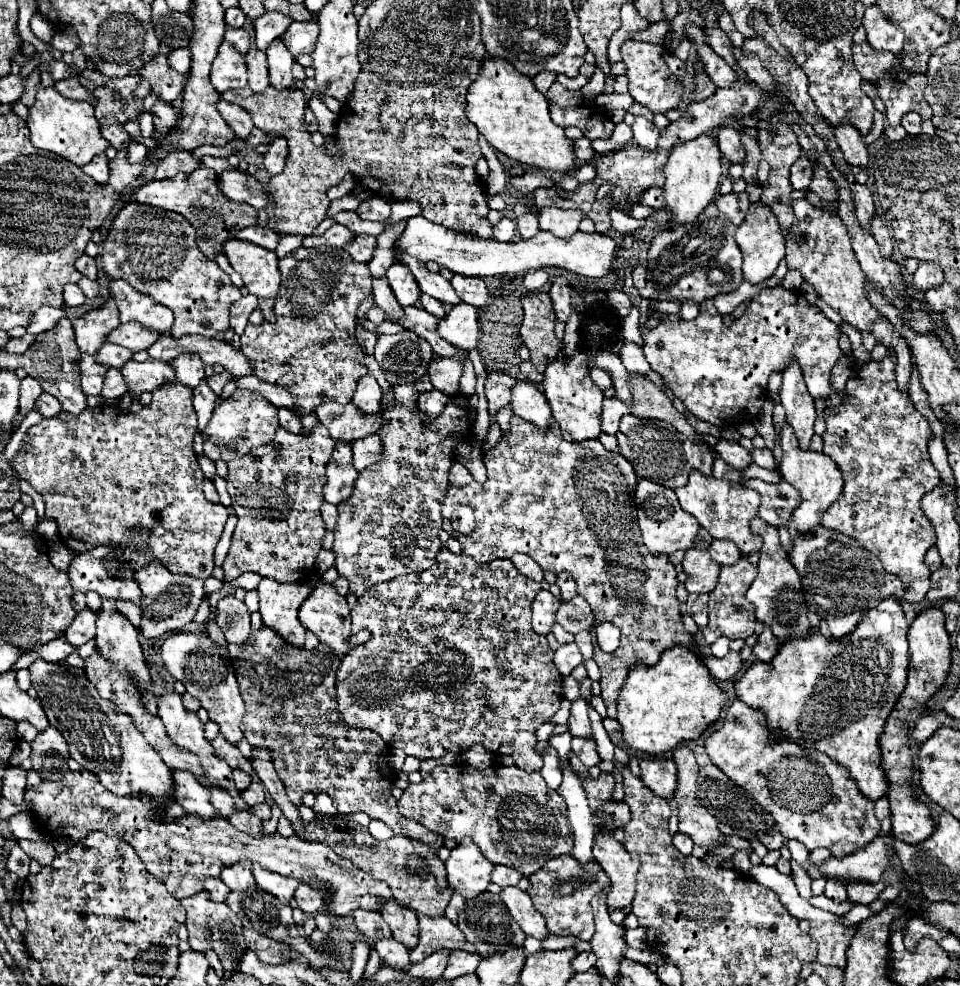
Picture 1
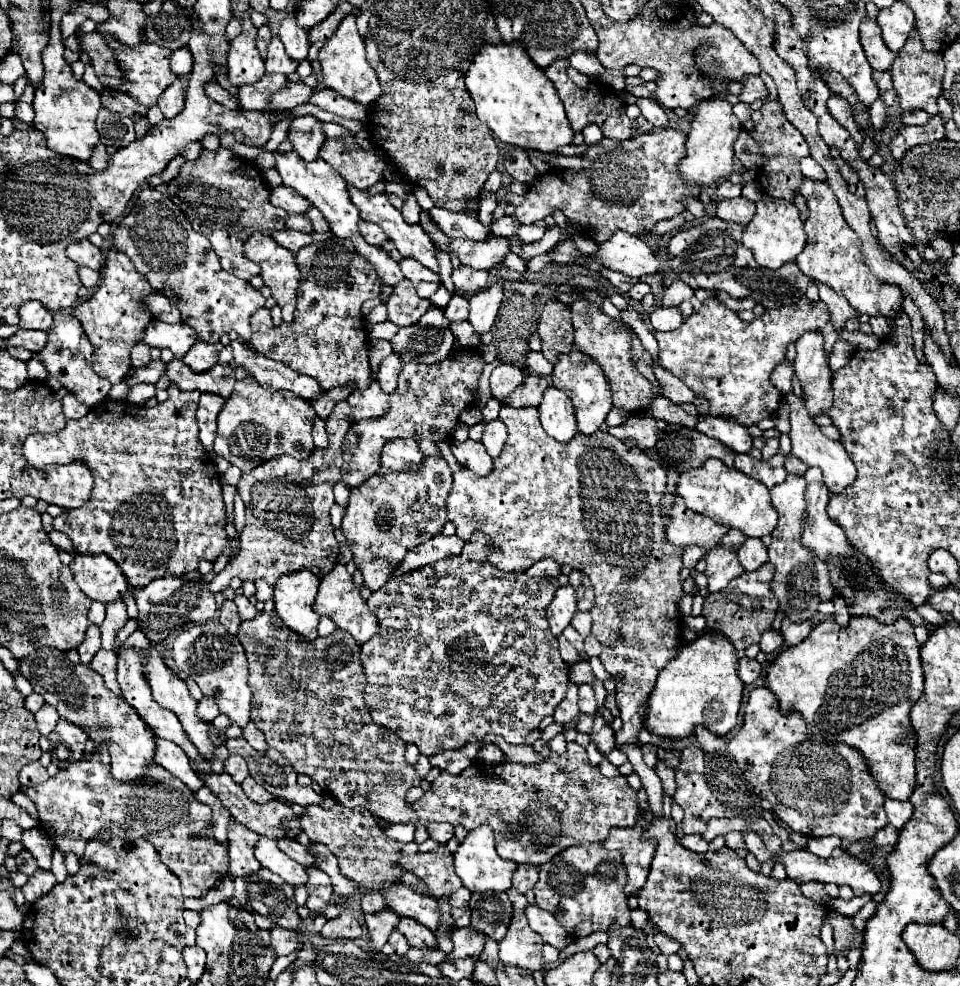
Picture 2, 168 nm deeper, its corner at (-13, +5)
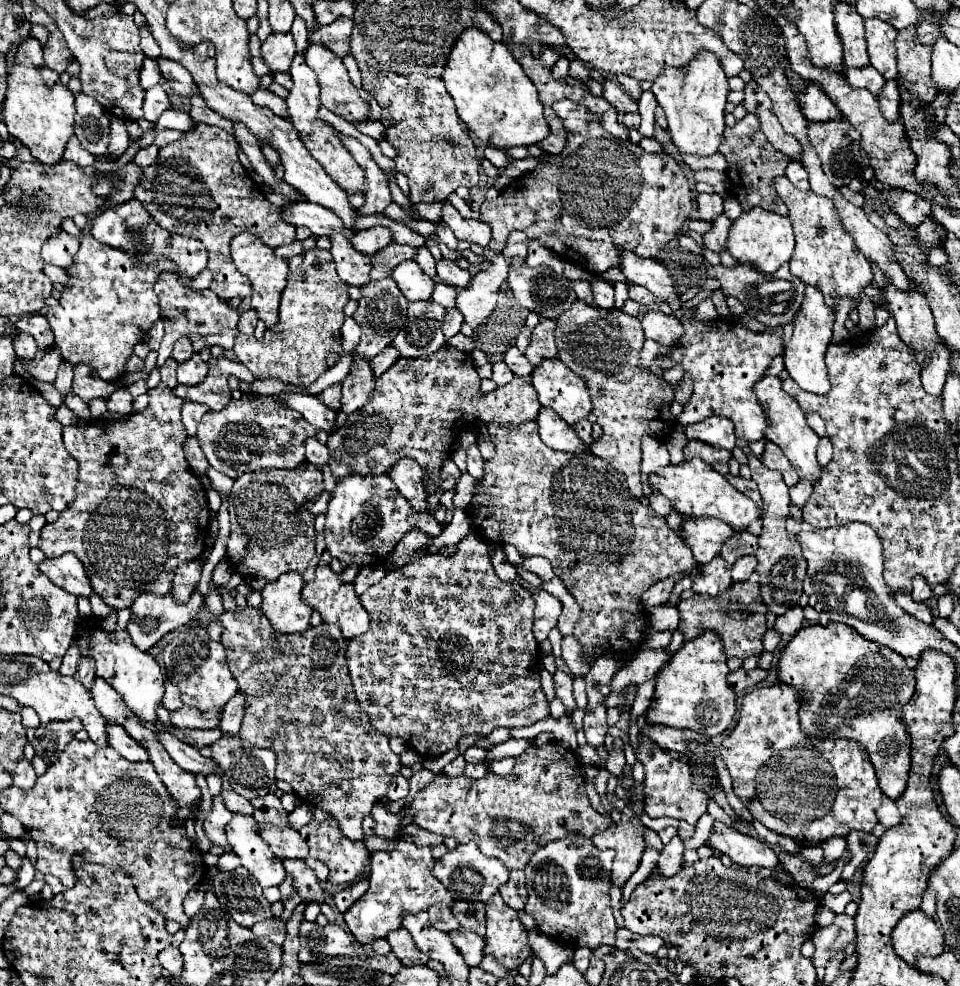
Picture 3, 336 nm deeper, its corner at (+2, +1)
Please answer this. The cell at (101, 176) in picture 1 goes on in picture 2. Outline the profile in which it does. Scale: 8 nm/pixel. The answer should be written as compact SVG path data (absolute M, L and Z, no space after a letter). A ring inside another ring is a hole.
M105 144L95 146L95 154L89 158L89 166L95 170L105 170L109 166L109 154L107 154Z

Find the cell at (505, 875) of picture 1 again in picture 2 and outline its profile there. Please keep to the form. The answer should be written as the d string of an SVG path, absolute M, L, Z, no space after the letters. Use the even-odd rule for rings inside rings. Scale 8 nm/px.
M519 864L517 870L513 872L513 888L517 888L519 892L525 894L529 888L535 886L537 874L539 874L537 866L533 866L533 864Z

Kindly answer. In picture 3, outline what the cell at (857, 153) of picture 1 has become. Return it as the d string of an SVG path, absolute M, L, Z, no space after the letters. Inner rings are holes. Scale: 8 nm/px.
M806 82L798 96L802 114L808 118L808 122L826 122L842 116L840 110L836 110L834 102L824 94L824 90L816 86L816 82Z

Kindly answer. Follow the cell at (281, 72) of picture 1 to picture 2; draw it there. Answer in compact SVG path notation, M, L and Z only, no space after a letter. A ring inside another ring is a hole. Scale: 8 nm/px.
M293 14L289 18L285 18L279 26L279 38L287 50L287 56L295 62L301 62L307 58L307 50L309 50L309 42L307 42L307 32L299 26L295 26L295 18Z

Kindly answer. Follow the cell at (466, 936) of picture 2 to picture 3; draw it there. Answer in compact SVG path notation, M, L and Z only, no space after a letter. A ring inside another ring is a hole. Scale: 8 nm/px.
M458 928L456 932L450 932L450 938L454 942L454 946L464 954L464 960L468 962L468 966L478 966L482 956L484 956L484 946L486 940L478 934L474 934L468 928Z

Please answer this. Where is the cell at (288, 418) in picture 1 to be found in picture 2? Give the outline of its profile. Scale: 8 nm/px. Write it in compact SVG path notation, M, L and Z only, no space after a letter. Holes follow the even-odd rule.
M315 418L313 422L313 440L315 440L315 448L325 448L329 444L325 434L325 424L321 418Z

